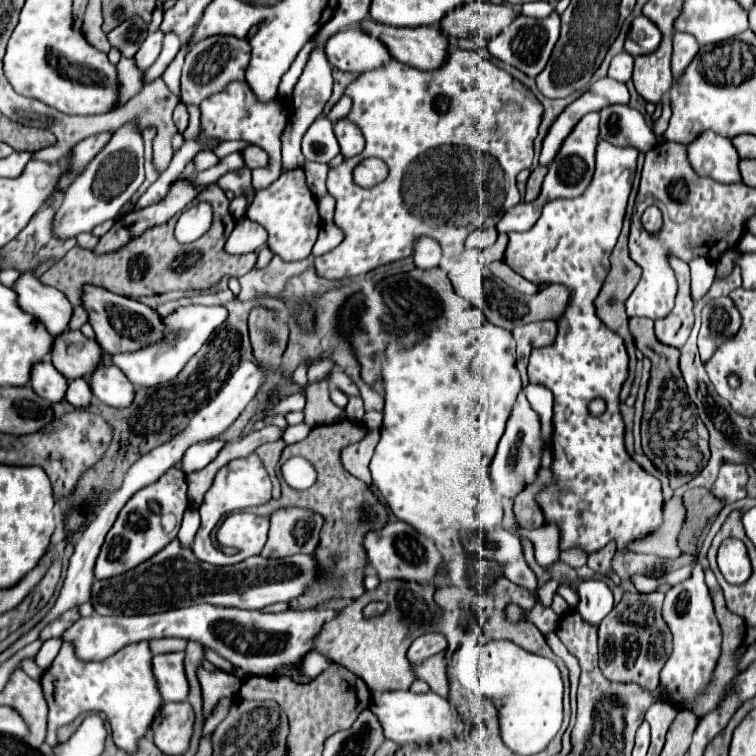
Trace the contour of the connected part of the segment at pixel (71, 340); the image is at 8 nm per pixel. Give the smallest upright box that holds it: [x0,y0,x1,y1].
[50,330,102,380]

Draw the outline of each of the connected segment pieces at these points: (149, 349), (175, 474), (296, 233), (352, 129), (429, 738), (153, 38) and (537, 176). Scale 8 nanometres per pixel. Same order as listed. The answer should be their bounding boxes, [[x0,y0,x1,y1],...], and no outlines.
[[112,306,228,386],[94,468,186,580],[248,168,322,262],[334,118,364,160],[370,692,472,744],[134,32,164,70],[524,166,546,200]]

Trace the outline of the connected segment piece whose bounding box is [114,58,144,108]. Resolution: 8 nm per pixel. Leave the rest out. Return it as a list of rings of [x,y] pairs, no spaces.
[[[122,58],[118,64],[116,64],[116,72],[118,72],[118,100],[116,100],[116,108],[120,108],[122,104],[126,104],[132,96],[136,96],[140,92],[140,88],[144,84],[140,84],[142,80],[142,74],[144,72],[136,72],[136,68],[132,68],[132,58]]]

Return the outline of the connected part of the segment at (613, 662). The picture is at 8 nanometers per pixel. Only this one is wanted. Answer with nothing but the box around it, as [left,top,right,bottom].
[600,594,672,688]

